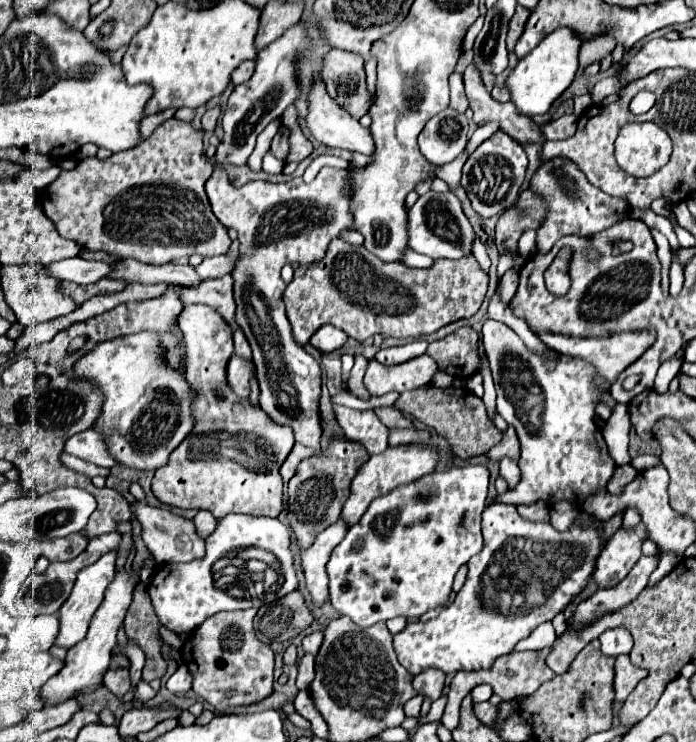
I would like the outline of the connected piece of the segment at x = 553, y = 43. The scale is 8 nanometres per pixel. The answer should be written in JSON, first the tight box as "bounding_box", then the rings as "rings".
{"bounding_box":[506,28,582,116],"rings":[[[558,28],[548,34],[530,54],[518,60],[518,64],[510,70],[506,78],[506,88],[510,92],[510,100],[522,116],[538,116],[546,114],[556,98],[570,86],[576,70],[578,70],[578,48],[582,40],[568,28]]]}

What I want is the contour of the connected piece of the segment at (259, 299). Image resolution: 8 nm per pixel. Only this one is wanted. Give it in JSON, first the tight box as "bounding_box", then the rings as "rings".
{"bounding_box":[206,166,352,454],"rings":[[[216,166],[206,182],[212,212],[226,228],[234,228],[240,240],[240,254],[232,270],[236,322],[252,348],[260,382],[260,408],[276,424],[294,428],[296,442],[314,448],[316,454],[322,452],[322,428],[318,422],[320,366],[292,338],[282,302],[286,284],[280,278],[280,270],[286,264],[300,266],[320,260],[328,242],[344,228],[352,228],[348,204],[344,206],[346,196],[342,194],[344,176],[346,170],[322,168],[312,184],[304,184],[302,178],[292,178],[280,184],[256,180],[234,186],[226,170]]]}

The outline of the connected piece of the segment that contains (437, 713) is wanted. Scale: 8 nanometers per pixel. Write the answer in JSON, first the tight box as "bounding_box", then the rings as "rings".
{"bounding_box":[420,696,448,722],"rings":[[[446,696],[438,698],[436,702],[432,702],[432,708],[430,708],[430,714],[428,714],[426,718],[420,718],[420,722],[430,722],[430,720],[440,720],[440,718],[442,718],[442,714],[444,714],[444,708],[446,708],[446,702],[448,702],[448,698],[446,698]]]}

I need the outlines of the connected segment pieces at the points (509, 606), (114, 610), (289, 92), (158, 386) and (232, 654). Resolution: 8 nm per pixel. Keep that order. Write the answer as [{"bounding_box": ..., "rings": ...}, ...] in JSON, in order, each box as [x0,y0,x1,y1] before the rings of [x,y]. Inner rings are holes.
[{"bounding_box":[394,504,602,674],"rings":[[[490,504],[482,512],[482,534],[484,534],[484,548],[476,556],[470,558],[468,562],[468,576],[462,586],[462,590],[456,594],[456,600],[446,606],[436,618],[428,622],[408,622],[406,628],[398,634],[394,634],[394,650],[398,654],[400,664],[410,672],[410,674],[420,674],[420,670],[436,668],[442,672],[458,672],[458,670],[488,670],[492,668],[494,660],[512,652],[514,646],[528,638],[534,628],[538,628],[542,622],[552,620],[556,612],[564,610],[564,606],[580,592],[584,586],[590,582],[590,574],[594,570],[594,562],[602,550],[602,522],[596,526],[580,528],[578,520],[572,524],[570,530],[566,532],[556,532],[550,524],[542,522],[528,522],[524,520],[518,512],[516,506],[512,504]],[[496,560],[502,562],[502,586],[504,586],[504,604],[498,604],[492,594],[486,590],[484,584],[484,574],[488,570],[488,564]],[[512,562],[518,562],[518,572],[520,572],[520,582],[514,580],[514,570],[510,568]]]},{"bounding_box":[42,572,138,704],"rings":[[[120,572],[116,574],[114,582],[108,586],[106,590],[106,598],[104,602],[100,604],[100,608],[96,610],[94,614],[94,620],[90,622],[90,630],[88,630],[88,636],[78,642],[74,648],[68,650],[68,656],[64,660],[64,668],[46,682],[46,686],[42,686],[42,700],[44,702],[50,702],[50,704],[62,704],[66,702],[68,698],[72,698],[78,690],[82,688],[90,688],[90,686],[100,686],[102,684],[102,678],[106,674],[106,670],[110,668],[110,660],[112,660],[112,650],[116,646],[116,632],[126,616],[126,610],[132,602],[132,590],[138,582],[138,576],[136,580],[132,580],[128,576],[128,572]]]},{"bounding_box":[216,24,310,166],"rings":[[[294,24],[292,28],[288,28],[278,40],[274,40],[272,44],[268,44],[266,48],[262,48],[256,56],[256,70],[252,74],[252,78],[244,84],[234,86],[232,94],[228,96],[228,104],[222,116],[222,126],[224,126],[224,136],[216,148],[216,162],[220,166],[246,166],[254,144],[256,144],[256,136],[268,126],[268,122],[272,122],[274,118],[278,118],[286,106],[290,106],[296,96],[298,96],[298,88],[296,88],[296,72],[294,72],[294,58],[296,54],[304,52],[308,48],[310,40],[304,34],[304,26],[302,24]]]},{"bounding_box":[74,330,198,470],"rings":[[[144,330],[138,334],[118,336],[114,340],[98,342],[90,352],[82,354],[80,360],[74,364],[74,374],[82,380],[92,380],[104,394],[102,410],[94,428],[114,428],[114,434],[106,436],[106,450],[114,454],[116,464],[136,468],[136,470],[156,470],[168,462],[170,452],[192,432],[194,428],[194,414],[192,404],[198,394],[186,382],[186,374],[182,368],[172,368],[164,356],[164,346],[158,334]]]},{"bounding_box":[182,608,274,716],"rings":[[[256,608],[238,610],[238,612],[218,612],[210,616],[206,622],[202,622],[202,626],[198,626],[182,646],[182,660],[188,666],[190,674],[194,676],[194,684],[192,684],[194,694],[204,698],[208,704],[212,704],[220,716],[226,714],[226,710],[236,706],[250,706],[250,704],[262,702],[274,692],[274,686],[272,686],[274,684],[274,652],[270,650],[270,646],[264,646],[254,634],[252,620],[256,612],[258,612]]]}]

